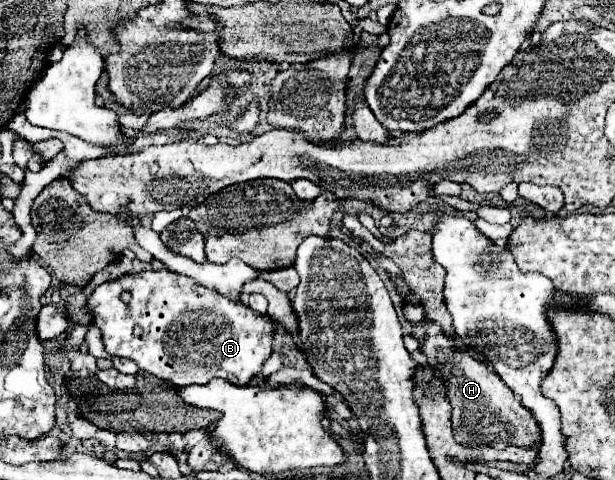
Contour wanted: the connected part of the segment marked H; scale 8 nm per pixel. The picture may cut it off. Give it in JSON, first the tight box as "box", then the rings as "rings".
{"box":[422,325,542,449],"rings":[[[432,325],[422,343],[422,351],[428,357],[428,365],[436,369],[438,377],[446,381],[448,397],[452,403],[452,429],[454,439],[462,445],[492,445],[496,449],[504,449],[508,445],[518,447],[536,447],[542,445],[542,429],[534,415],[522,407],[522,403],[514,397],[508,385],[482,361],[470,357],[464,351],[454,349],[448,337]]]}

